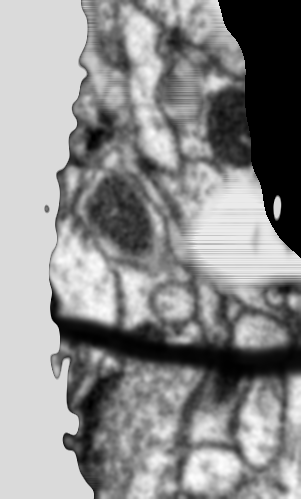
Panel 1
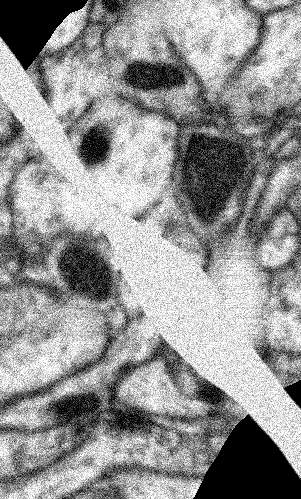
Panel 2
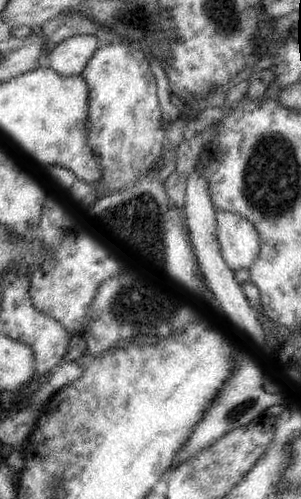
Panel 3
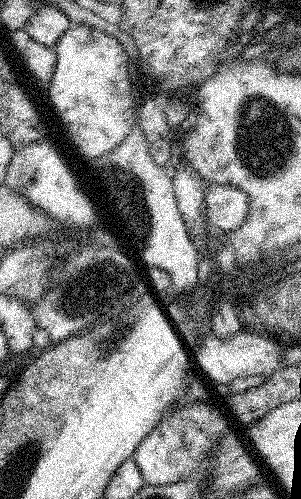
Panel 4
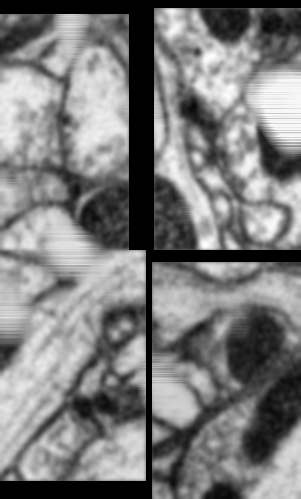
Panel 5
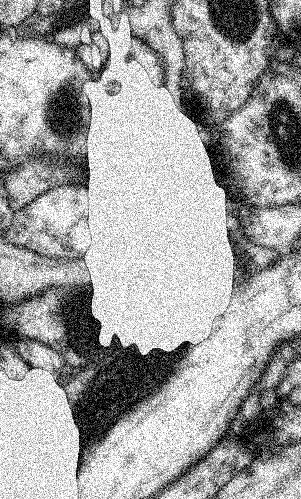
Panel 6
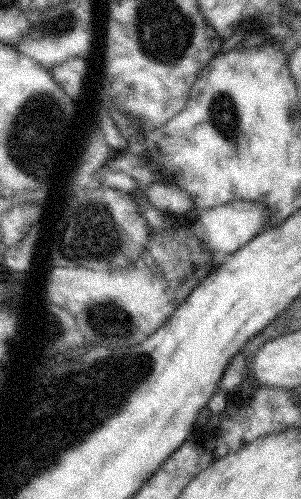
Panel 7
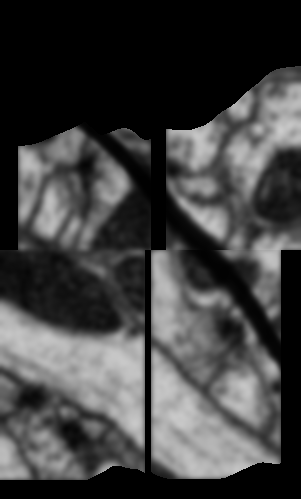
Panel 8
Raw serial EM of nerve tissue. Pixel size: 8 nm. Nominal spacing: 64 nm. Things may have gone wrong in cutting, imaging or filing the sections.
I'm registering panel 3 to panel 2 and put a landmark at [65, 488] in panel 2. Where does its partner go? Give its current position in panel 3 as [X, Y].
[283, 472]

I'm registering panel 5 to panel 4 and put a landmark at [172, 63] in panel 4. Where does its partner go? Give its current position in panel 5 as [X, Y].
[210, 87]

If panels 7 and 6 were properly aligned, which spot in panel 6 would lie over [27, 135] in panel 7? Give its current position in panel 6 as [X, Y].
[55, 105]

